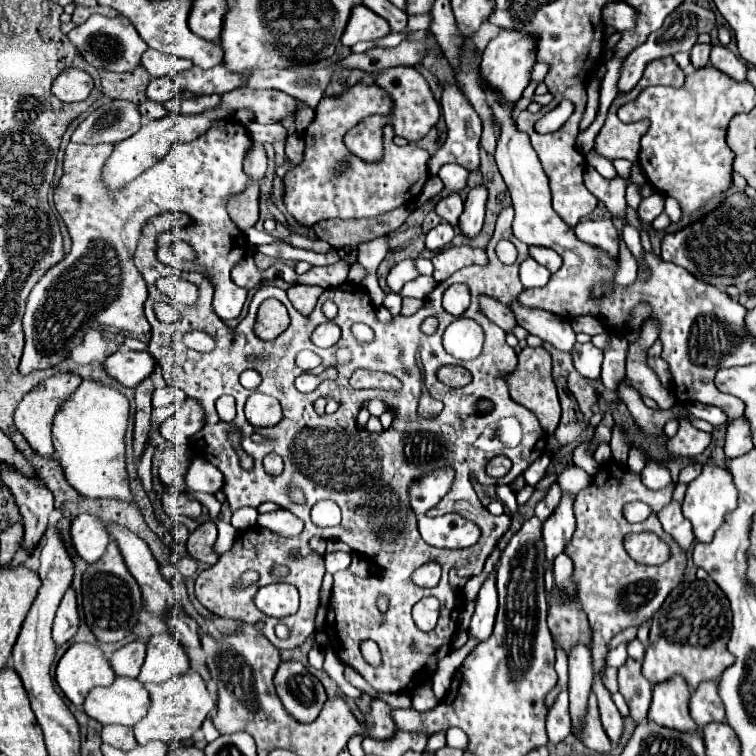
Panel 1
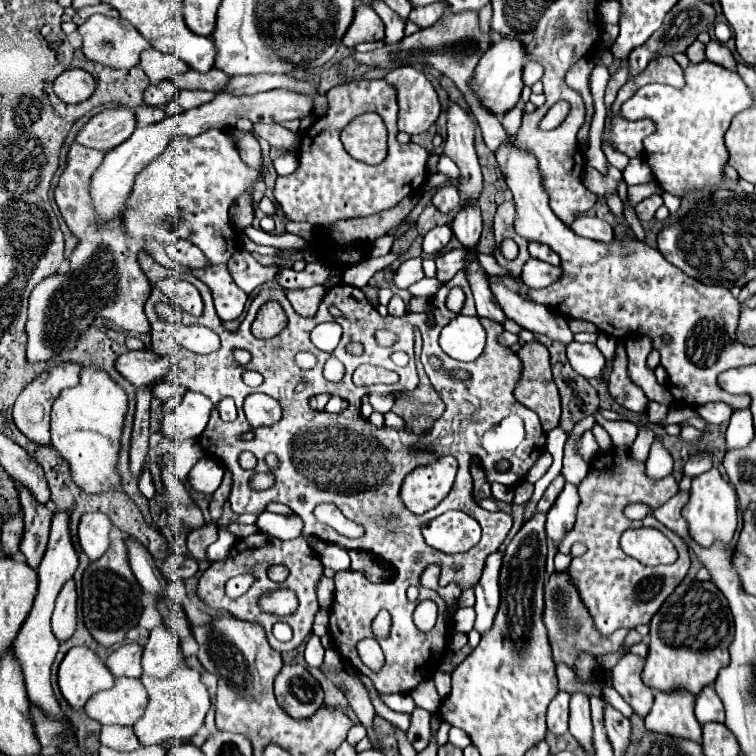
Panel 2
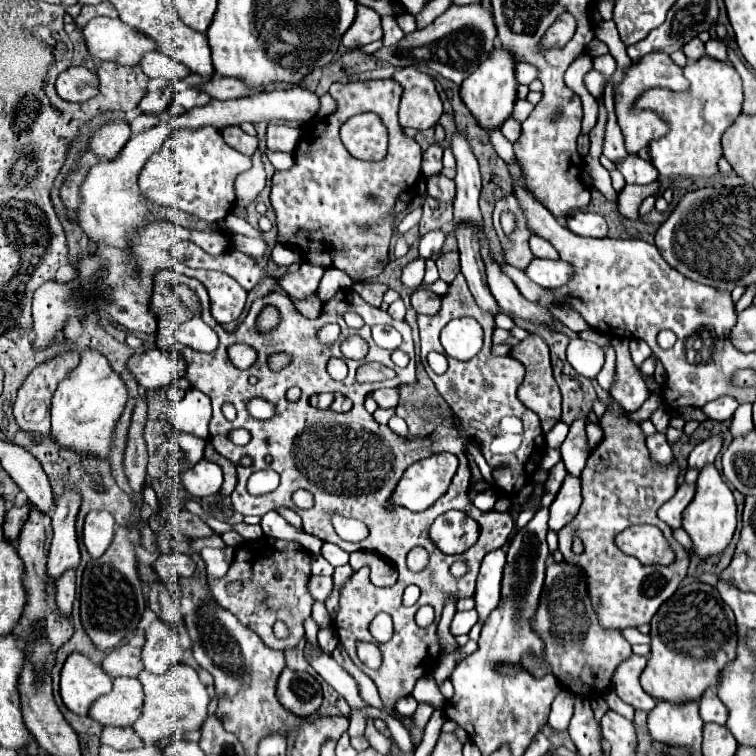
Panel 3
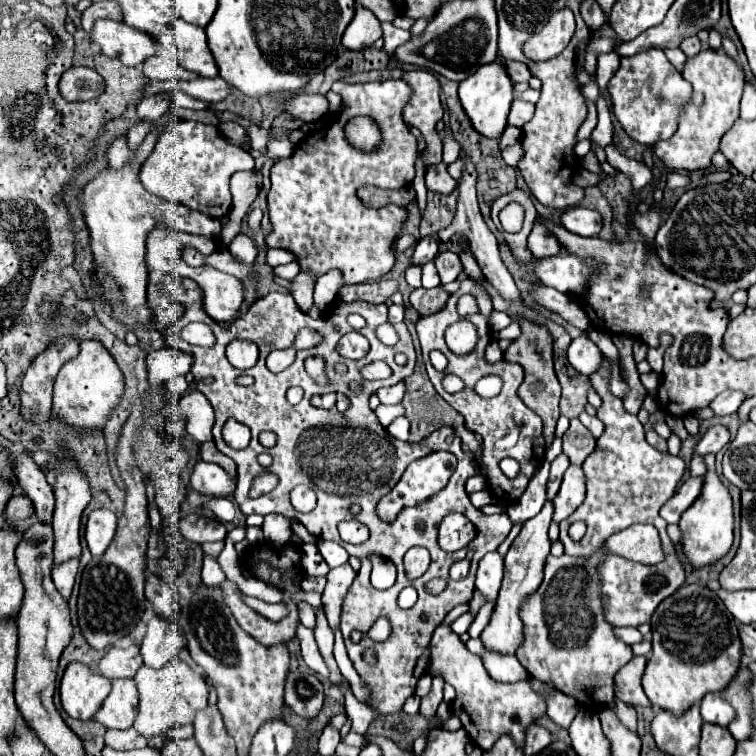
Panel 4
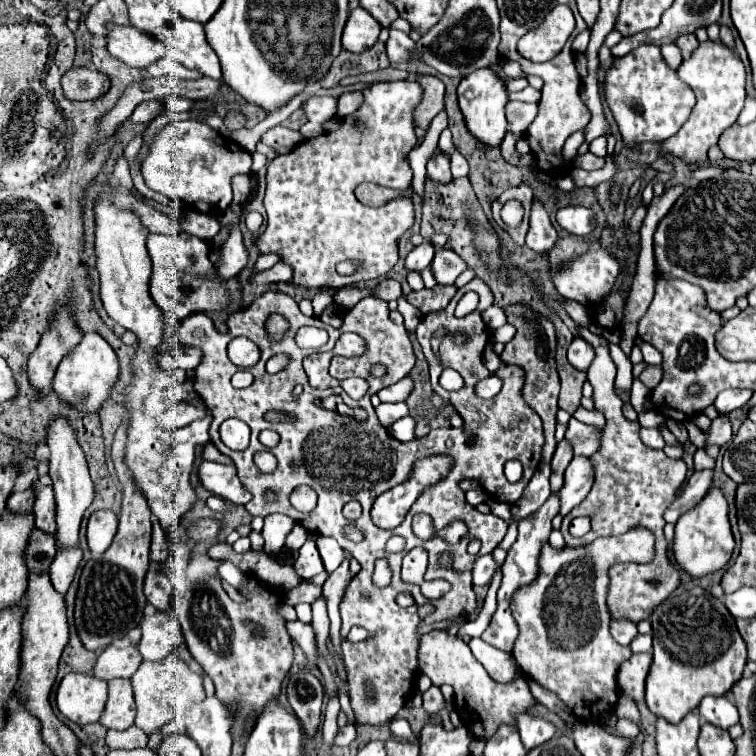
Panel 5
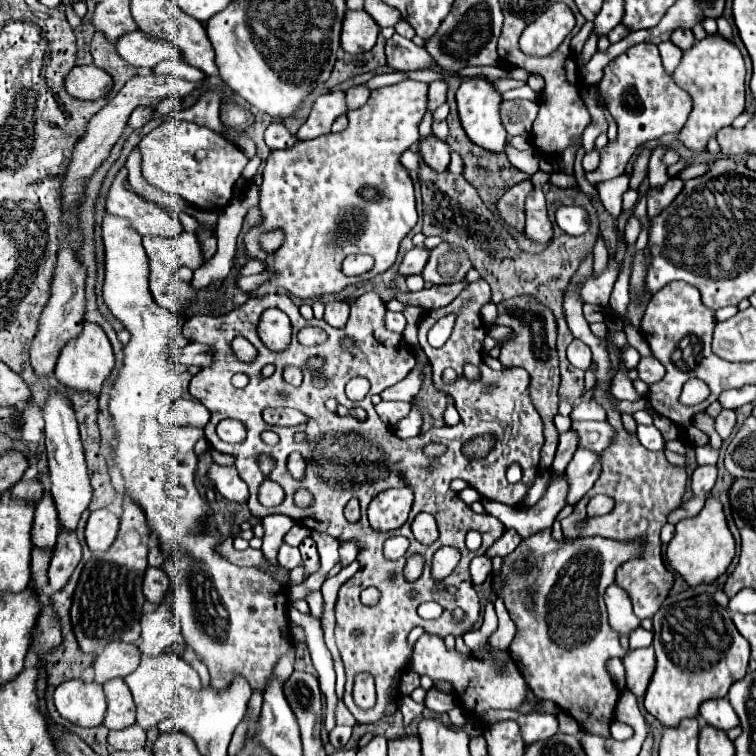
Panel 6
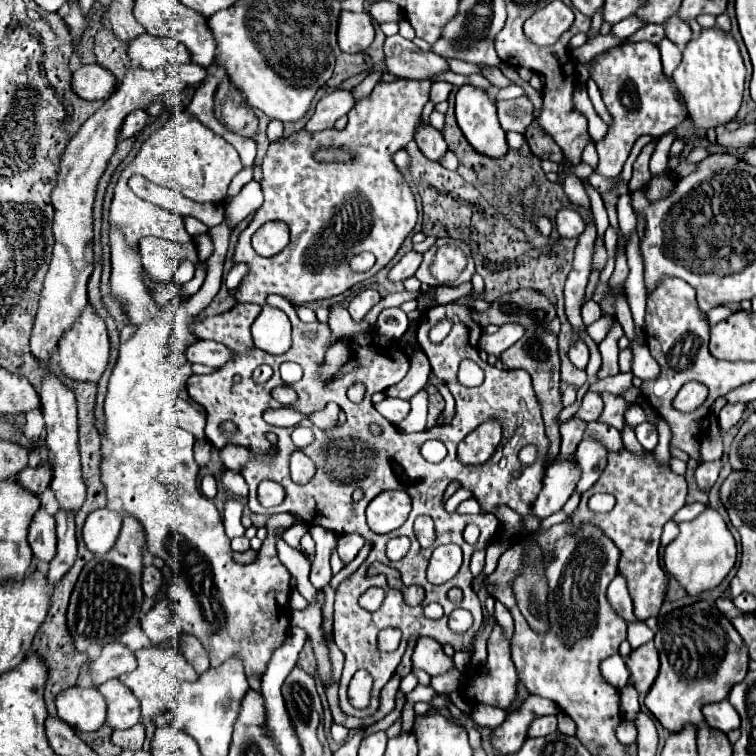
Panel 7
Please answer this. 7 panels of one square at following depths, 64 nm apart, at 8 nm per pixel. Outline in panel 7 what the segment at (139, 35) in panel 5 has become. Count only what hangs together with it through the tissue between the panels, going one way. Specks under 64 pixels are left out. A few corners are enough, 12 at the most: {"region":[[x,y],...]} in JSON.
{"region":[[140,34],[126,42],[134,66],[156,70],[186,64],[190,54],[174,38]]}

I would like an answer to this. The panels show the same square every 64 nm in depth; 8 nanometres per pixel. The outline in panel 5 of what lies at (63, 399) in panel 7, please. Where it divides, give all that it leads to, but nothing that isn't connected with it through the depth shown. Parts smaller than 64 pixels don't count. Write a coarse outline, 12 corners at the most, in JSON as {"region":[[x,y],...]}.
{"region":[[72,428],[48,430],[56,544],[78,546],[94,488]]}

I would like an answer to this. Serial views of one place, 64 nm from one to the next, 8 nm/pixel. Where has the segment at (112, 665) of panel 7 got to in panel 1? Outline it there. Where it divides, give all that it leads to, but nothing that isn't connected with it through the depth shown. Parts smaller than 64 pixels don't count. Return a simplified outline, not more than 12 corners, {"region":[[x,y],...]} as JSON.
{"region":[[128,642],[116,650],[110,664],[118,676],[136,678],[146,644]]}

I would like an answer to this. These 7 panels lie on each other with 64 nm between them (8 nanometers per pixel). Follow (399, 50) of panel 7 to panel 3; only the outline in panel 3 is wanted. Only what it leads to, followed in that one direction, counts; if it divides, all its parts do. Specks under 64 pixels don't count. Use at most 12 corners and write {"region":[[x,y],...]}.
{"region":[[382,16],[384,46],[392,46],[404,36],[396,16]]}

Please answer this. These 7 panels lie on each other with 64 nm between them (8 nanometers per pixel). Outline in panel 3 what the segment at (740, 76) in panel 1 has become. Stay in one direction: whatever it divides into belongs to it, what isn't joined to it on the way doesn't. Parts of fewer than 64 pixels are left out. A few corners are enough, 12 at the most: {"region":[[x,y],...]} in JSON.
{"region":[[722,40],[706,42],[706,56],[730,62],[728,48]]}

